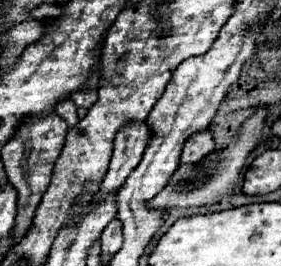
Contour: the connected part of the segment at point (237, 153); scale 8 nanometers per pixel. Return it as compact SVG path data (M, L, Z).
M257 109L257 113L253 117L249 117L249 121L245 121L237 141L233 141L233 145L229 145L229 149L213 151L209 157L205 157L197 165L179 165L179 169L173 173L169 185L151 201L151 207L161 209L161 211L179 209L179 207L187 209L187 207L201 207L201 205L217 203L219 199L227 197L239 179L239 171L245 165L247 155L261 139L263 121L265 121L265 109Z

